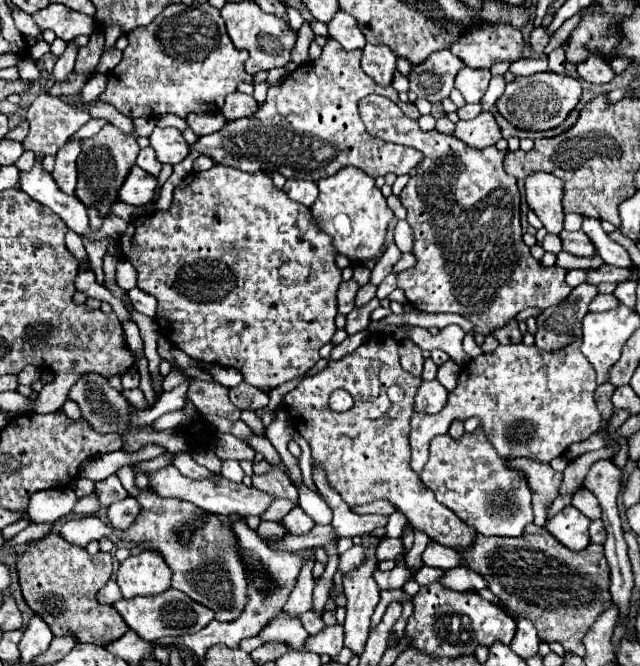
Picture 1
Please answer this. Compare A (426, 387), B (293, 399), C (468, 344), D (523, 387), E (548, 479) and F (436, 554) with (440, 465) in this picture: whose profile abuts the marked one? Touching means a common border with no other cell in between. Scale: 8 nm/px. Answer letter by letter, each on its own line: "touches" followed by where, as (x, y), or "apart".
A: apart
B: touches (444, 504)
C: apart
D: touches (491, 444)
E: touches (527, 485)
F: apart

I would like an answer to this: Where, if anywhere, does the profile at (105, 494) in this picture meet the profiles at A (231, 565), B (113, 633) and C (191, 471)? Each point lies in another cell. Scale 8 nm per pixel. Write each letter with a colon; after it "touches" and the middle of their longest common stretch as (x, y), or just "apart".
A: touches (122, 484)
B: apart
C: apart

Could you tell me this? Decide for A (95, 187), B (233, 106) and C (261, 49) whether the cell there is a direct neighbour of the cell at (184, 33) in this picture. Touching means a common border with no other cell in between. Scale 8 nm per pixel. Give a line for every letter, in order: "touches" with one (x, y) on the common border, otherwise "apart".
A: touches (145, 115)
B: touches (226, 97)
C: touches (234, 44)

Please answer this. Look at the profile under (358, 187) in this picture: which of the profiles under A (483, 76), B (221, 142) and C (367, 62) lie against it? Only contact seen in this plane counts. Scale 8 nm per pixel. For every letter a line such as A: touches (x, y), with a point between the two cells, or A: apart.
A: apart
B: touches (348, 166)
C: apart

